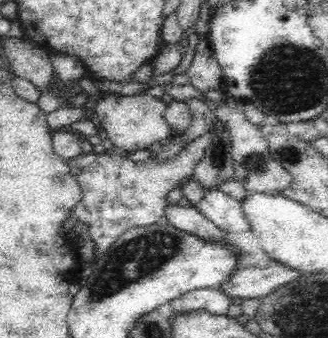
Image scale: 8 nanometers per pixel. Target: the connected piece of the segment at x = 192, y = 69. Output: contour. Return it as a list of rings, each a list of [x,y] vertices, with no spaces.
[[[208,39],[199,40],[191,65],[185,72],[190,84],[203,94],[223,88],[223,71],[211,51]]]

